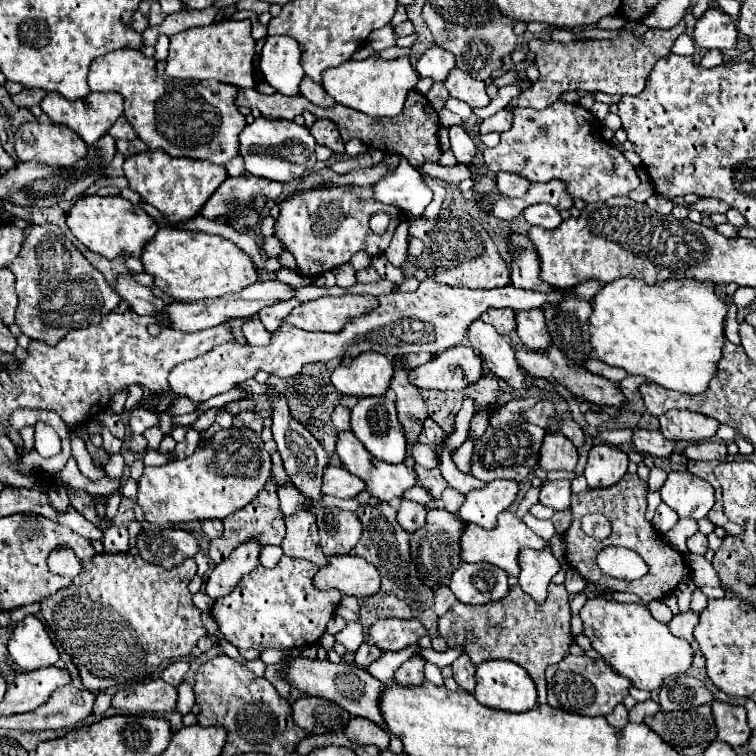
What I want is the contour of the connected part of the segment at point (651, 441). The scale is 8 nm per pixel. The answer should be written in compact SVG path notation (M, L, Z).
M636 429L632 437L636 451L642 455L652 455L660 459L668 459L674 451L674 441L668 441L660 431L646 431L646 429Z

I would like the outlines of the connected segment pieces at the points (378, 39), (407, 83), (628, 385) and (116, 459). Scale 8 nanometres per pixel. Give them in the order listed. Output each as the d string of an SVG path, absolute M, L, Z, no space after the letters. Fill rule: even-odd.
M386 25L382 29L376 29L376 33L370 33L368 37L368 45L374 47L376 51L382 51L382 49L388 49L390 45L394 45L398 39L398 35L394 33L394 25Z
M370 57L364 61L346 61L340 67L326 69L322 73L322 87L324 91L334 97L336 103L342 103L350 109L362 111L372 117L394 117L402 111L406 93L414 89L418 83L418 73L412 67L408 57L398 57L398 59L380 59L380 57Z
M627 375L621 382L621 387L626 391L635 392L638 390L641 384L646 382L646 378L643 376Z
M120 453L110 455L110 461L108 461L106 467L104 467L106 477L110 477L110 479L118 479L118 477L122 475L122 471L124 471L124 459L122 459L122 455L120 455Z

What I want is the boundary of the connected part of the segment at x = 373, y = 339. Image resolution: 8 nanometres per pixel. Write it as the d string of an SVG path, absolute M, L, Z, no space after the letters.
M428 277L420 283L420 287L414 293L400 293L394 291L392 295L380 295L378 307L372 309L372 313L366 313L364 317L356 317L356 321L350 321L344 325L340 333L310 333L298 327L292 327L288 323L282 323L276 333L272 333L272 341L266 347L252 347L252 345L232 345L224 343L216 349L208 351L202 357L196 357L192 361L180 363L172 369L168 383L174 393L186 395L196 403L208 401L210 397L230 391L232 387L240 385L242 381L254 377L258 371L268 371L270 375L278 377L296 377L300 375L304 365L310 363L326 363L332 359L340 359L344 365L348 365L354 357L376 351L384 353L388 357L406 355L406 353L418 353L428 351L432 355L438 355L450 347L456 347L464 341L466 329L472 321L480 319L480 315L488 307L510 307L514 311L522 309L542 309L544 303L558 303L562 299L562 291L552 291L548 295L516 289L512 285L500 287L500 289L462 289L462 287L450 287L444 283L438 283L436 279Z

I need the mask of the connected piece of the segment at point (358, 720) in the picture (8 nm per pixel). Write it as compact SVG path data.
M352 717L348 727L344 729L344 735L356 745L374 745L378 749L388 749L388 741L390 741L388 733L380 725L364 717Z

